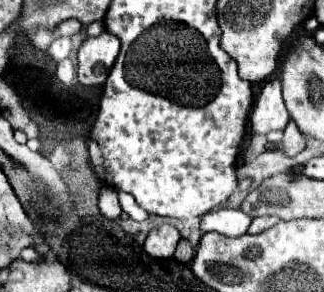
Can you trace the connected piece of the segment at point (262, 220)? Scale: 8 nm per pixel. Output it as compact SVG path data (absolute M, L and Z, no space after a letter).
M255 217L253 221L251 221L251 225L249 225L249 233L263 233L265 229L269 229L269 227L273 227L273 225L277 225L281 219L279 217Z

